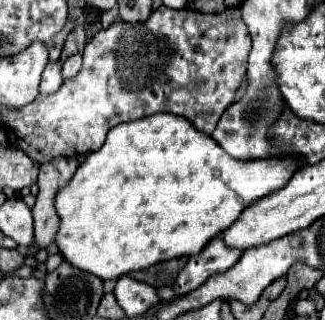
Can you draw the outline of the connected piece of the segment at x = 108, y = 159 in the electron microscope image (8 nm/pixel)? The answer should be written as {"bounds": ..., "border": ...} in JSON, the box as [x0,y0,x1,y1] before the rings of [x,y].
{"bounds":[56,113,300,279],"border":[[[156,113],[142,121],[121,123],[110,129],[102,149],[90,153],[76,169],[70,185],[56,195],[56,211],[60,215],[56,243],[68,263],[100,279],[118,279],[160,261],[194,255],[212,237],[220,235],[226,225],[234,223],[246,205],[286,185],[296,167],[300,165],[286,159],[232,159],[212,137],[198,133],[190,121],[172,113]]]}

